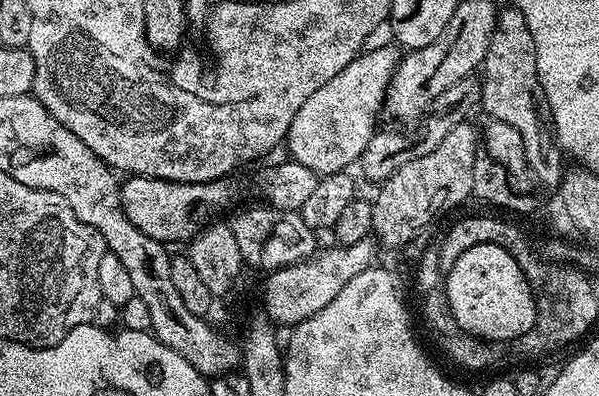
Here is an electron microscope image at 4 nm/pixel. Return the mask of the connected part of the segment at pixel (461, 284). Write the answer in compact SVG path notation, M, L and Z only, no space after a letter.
M495 243L473 245L467 252L450 264L445 275L445 288L448 305L457 325L467 330L471 336L486 341L510 341L533 329L535 324L535 294L531 291L527 279L521 273L521 265Z

